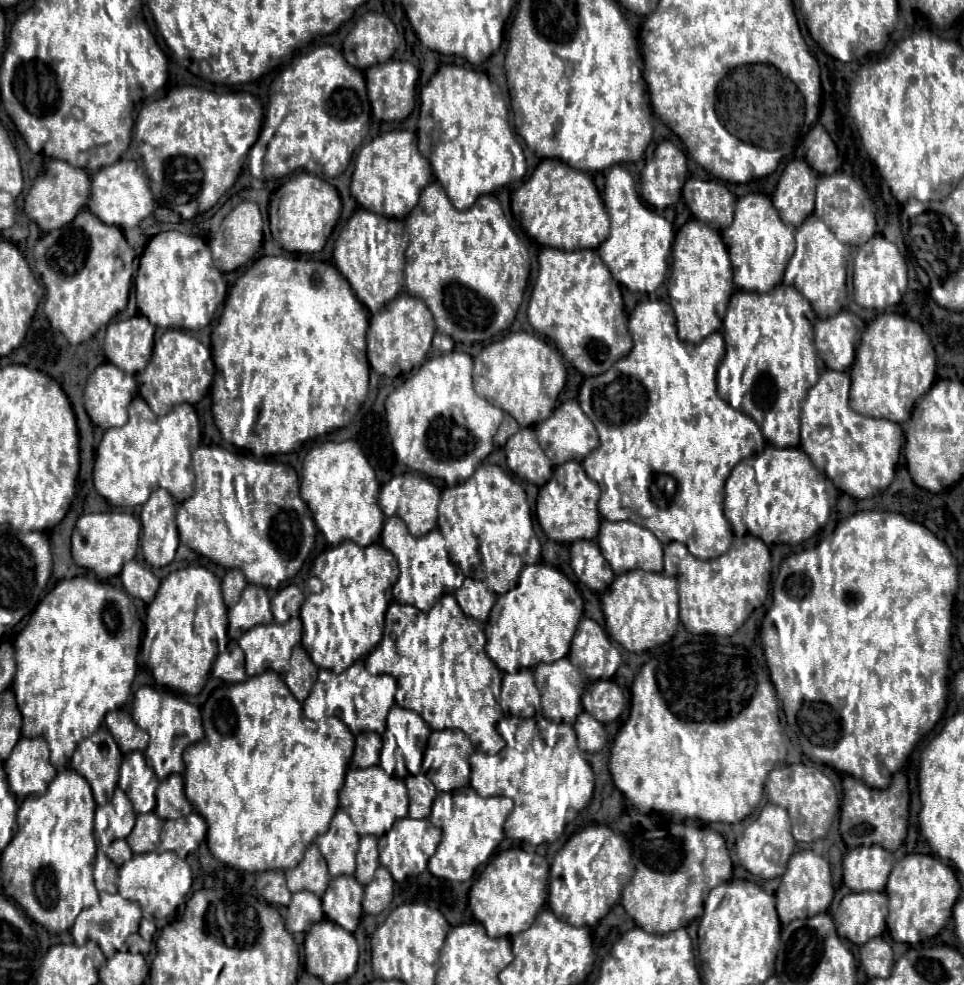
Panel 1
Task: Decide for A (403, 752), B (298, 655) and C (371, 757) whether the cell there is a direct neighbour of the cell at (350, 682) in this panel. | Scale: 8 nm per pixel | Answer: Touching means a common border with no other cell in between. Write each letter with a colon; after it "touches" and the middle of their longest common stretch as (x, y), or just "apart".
A: touches (386, 720)
B: touches (312, 686)
C: touches (368, 731)

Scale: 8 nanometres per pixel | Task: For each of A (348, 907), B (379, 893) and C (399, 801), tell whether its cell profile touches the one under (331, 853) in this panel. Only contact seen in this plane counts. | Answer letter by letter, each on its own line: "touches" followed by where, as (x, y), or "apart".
A: touches (342, 874)
B: apart
C: touches (354, 824)

